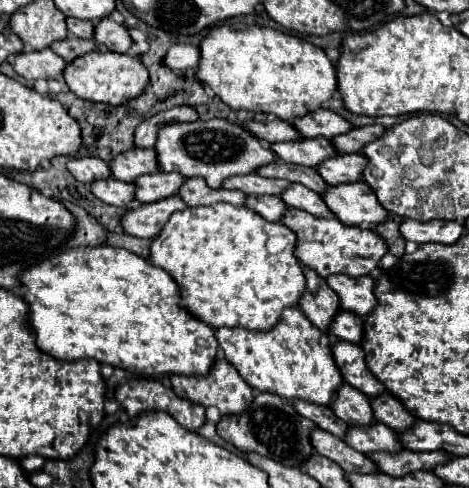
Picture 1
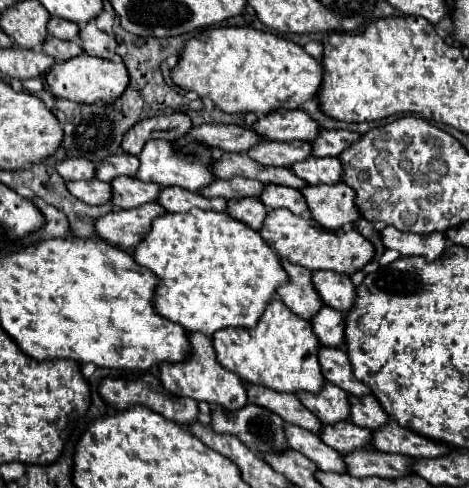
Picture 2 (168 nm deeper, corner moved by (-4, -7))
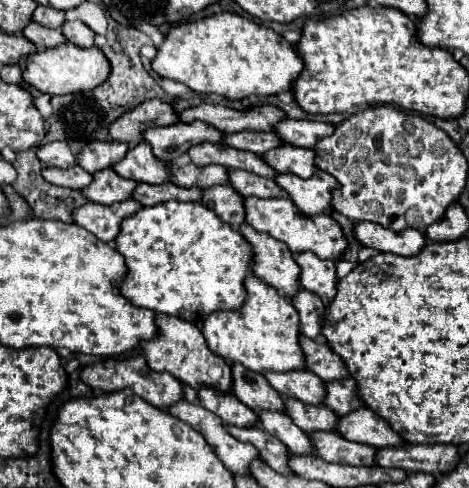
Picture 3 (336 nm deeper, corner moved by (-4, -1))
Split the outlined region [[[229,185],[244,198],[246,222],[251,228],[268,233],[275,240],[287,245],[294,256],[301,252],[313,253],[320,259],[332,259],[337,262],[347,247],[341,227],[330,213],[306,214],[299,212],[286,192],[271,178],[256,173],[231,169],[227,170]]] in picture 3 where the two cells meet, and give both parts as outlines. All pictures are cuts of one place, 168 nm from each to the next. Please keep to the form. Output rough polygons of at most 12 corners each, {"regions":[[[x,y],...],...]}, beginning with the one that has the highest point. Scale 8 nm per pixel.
{"regions":[[[227,170],[229,185],[243,198],[273,198],[286,192],[271,178]],[[289,196],[245,197],[246,222],[337,262],[347,247],[330,213],[299,212]]]}

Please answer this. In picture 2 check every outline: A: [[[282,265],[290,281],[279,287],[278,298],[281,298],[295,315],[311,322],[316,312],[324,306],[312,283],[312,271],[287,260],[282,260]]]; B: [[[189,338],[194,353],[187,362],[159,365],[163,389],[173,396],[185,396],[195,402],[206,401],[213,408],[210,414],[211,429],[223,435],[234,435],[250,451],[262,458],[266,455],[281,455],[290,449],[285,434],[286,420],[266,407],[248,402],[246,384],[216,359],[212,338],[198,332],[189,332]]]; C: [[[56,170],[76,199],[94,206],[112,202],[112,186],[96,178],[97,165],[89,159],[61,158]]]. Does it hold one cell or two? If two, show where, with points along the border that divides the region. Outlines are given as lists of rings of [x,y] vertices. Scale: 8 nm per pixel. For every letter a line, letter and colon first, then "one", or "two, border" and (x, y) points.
A: one
B: two, border (248, 402), (235, 411), (226, 410), (220, 406), (213, 408)
C: two, border (95, 178), (68, 180), (66, 182)

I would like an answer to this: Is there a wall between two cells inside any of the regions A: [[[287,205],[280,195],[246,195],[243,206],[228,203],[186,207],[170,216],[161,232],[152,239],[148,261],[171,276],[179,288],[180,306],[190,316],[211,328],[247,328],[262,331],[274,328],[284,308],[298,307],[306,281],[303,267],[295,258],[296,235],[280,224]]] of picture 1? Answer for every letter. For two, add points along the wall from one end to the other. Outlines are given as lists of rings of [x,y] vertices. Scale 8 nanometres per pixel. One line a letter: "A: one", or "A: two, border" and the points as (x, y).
A: two, border (243, 205), (268, 221), (279, 222)

